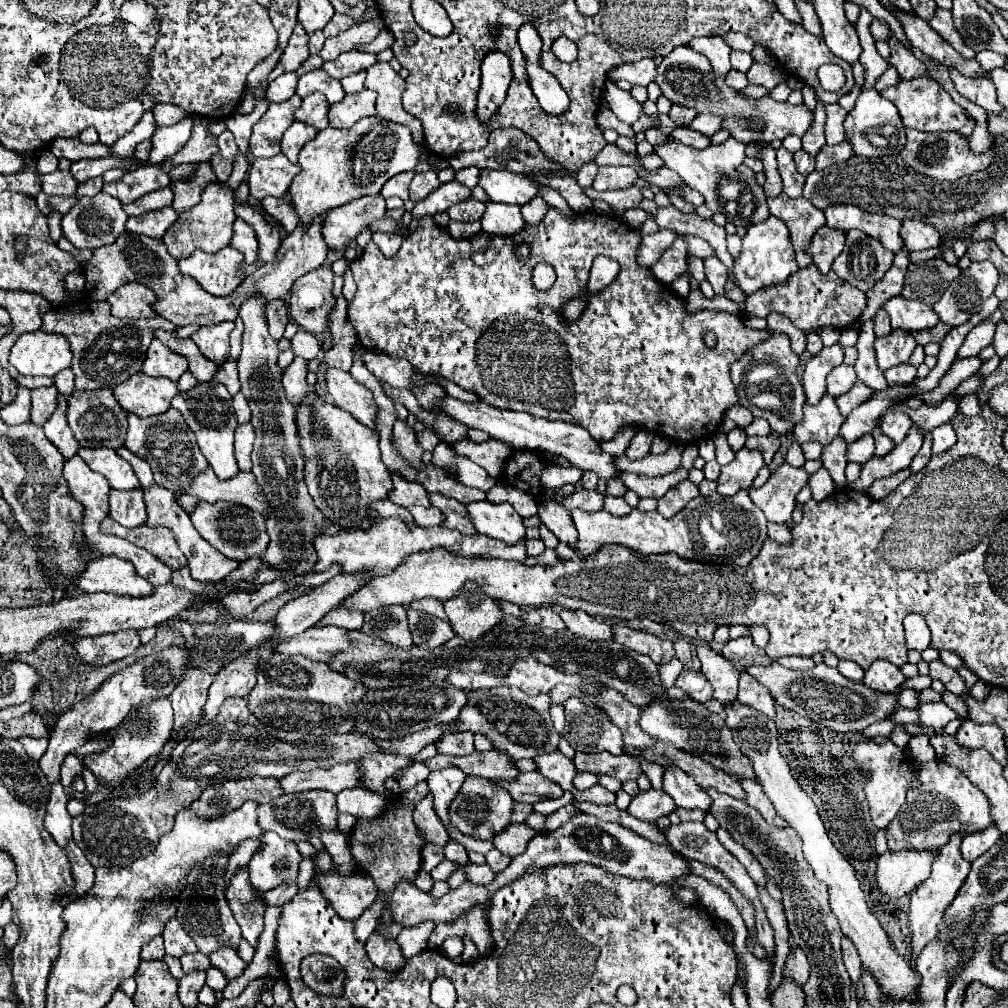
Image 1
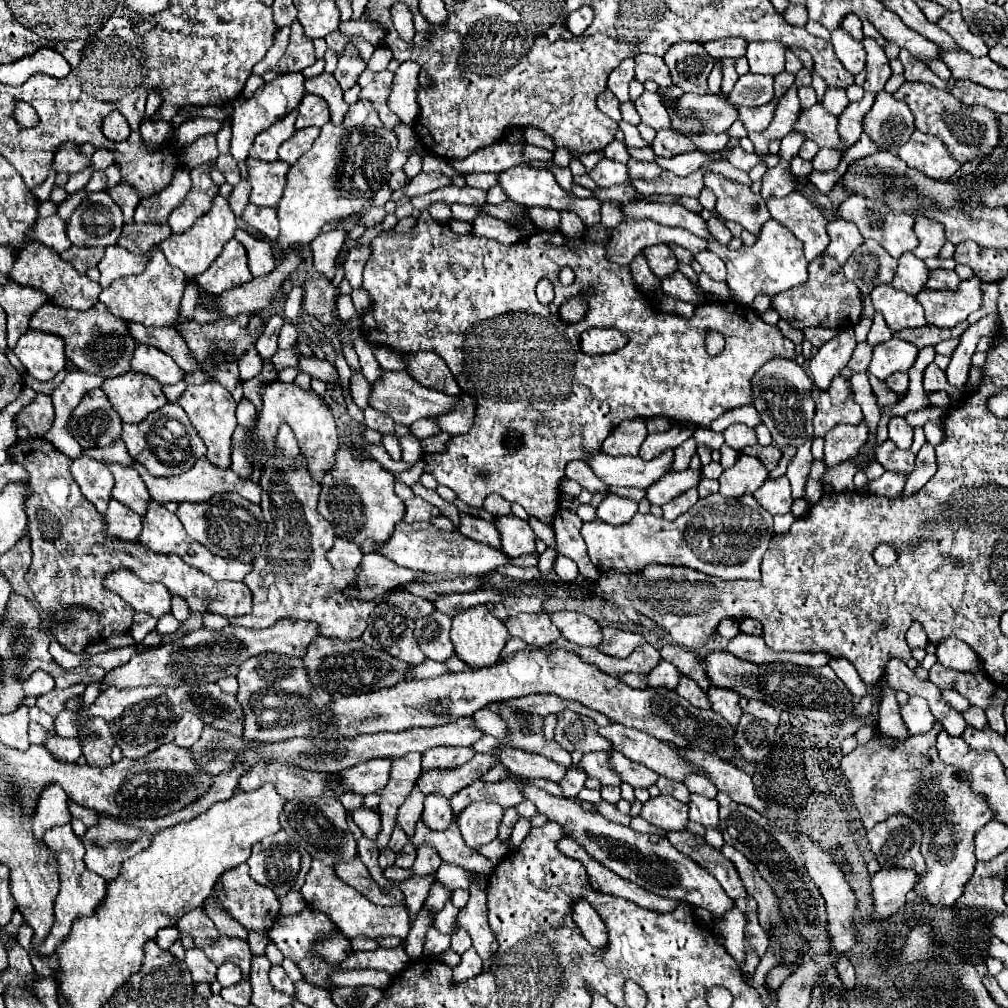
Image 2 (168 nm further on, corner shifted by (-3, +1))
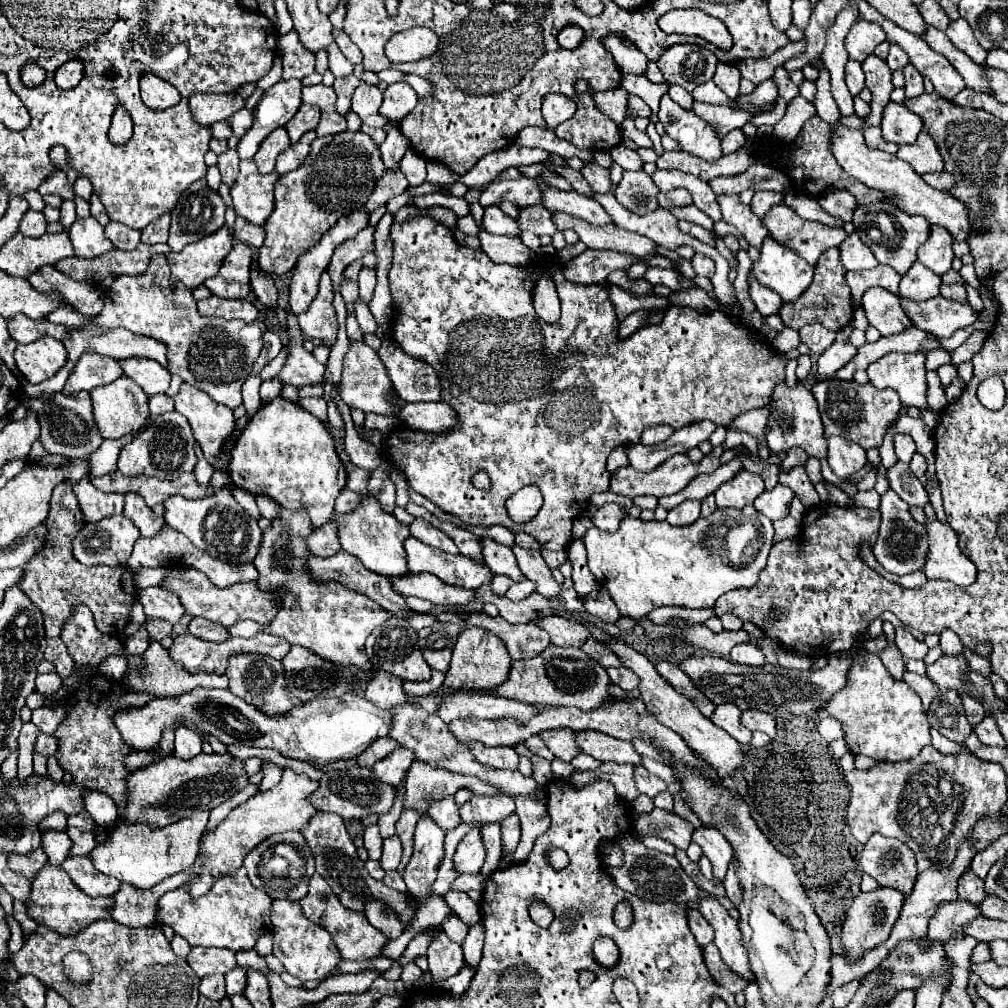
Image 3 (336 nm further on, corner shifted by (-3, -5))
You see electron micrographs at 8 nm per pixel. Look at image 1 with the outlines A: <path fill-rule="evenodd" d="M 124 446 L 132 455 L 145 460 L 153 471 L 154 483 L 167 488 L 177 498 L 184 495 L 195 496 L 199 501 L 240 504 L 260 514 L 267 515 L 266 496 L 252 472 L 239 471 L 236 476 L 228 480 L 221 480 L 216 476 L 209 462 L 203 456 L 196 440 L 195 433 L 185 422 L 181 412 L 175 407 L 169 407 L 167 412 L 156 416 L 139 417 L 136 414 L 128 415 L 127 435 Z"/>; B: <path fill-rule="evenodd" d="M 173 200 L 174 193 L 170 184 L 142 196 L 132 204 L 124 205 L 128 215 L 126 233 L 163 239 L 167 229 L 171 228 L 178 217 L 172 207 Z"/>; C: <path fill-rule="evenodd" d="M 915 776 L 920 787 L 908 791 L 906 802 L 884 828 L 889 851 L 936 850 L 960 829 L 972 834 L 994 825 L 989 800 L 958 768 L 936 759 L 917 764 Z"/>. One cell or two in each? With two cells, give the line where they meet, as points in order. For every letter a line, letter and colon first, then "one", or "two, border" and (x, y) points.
A: two, border (208, 467), (203, 469), (184, 488), (179, 488), (174, 493)
B: two, border (171, 207), (167, 206), (128, 217)
C: one

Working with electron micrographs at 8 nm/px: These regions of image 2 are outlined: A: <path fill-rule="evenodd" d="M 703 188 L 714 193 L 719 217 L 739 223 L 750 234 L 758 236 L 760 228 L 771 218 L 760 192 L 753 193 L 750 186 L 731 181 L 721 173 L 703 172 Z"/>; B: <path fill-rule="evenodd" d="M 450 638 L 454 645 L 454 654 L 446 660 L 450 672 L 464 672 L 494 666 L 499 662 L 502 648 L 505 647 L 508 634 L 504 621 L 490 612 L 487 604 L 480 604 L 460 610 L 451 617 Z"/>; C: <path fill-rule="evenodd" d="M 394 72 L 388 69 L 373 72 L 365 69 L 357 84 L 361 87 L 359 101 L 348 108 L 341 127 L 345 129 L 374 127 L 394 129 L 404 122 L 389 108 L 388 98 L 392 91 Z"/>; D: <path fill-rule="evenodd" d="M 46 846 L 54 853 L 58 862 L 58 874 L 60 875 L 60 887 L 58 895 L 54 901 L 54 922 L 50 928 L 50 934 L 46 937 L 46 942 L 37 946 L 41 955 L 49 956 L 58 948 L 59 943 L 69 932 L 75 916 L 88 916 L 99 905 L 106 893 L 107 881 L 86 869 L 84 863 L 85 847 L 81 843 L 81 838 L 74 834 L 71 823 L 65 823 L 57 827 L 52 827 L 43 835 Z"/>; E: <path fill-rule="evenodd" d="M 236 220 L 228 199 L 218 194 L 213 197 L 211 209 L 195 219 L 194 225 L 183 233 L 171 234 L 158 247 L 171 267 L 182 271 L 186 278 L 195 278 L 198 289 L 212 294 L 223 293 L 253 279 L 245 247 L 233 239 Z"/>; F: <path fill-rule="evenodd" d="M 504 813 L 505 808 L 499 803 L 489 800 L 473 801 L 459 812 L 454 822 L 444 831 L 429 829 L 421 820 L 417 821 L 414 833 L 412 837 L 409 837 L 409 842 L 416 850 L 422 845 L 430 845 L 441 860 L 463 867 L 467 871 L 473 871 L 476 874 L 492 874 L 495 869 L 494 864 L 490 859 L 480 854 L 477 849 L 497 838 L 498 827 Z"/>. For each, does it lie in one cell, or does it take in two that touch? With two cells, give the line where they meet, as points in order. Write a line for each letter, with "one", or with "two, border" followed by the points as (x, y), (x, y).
A: one
B: two, border (454, 654), (465, 660), (475, 668)
C: two, border (359, 99), (367, 98), (373, 104), (383, 125)
D: one
E: two, border (232, 237), (223, 246), (219, 255), (196, 278)
F: two, border (456, 819), (463, 843), (476, 850)

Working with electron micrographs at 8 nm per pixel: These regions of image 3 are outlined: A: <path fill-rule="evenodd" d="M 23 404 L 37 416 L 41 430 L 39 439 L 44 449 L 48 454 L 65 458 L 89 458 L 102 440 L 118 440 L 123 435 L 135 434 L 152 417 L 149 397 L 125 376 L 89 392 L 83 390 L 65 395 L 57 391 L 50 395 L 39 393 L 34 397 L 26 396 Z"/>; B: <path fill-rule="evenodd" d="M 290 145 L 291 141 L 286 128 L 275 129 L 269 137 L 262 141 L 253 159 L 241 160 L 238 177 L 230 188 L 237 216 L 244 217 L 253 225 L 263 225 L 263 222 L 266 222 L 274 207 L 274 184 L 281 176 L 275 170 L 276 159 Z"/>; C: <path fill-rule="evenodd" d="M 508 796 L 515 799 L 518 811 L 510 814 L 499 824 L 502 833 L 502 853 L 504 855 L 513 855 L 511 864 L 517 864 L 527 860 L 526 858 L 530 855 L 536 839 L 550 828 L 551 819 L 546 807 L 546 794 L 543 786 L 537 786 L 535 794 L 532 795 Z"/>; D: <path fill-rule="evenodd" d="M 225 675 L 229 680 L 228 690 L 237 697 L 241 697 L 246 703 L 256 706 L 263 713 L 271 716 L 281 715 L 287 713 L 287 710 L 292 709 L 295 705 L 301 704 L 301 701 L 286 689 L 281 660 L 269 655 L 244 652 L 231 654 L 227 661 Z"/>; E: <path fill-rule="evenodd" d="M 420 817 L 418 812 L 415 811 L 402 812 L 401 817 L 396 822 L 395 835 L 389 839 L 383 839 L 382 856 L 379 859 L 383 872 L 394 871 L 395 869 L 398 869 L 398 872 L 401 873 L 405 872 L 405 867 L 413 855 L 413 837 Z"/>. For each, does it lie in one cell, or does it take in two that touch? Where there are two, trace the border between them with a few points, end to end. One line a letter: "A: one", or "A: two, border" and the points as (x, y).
A: two, border (89, 392), (93, 420), (97, 433), (103, 439)
B: two, border (253, 159), (257, 170), (262, 174), (274, 170)
C: two, border (518, 811), (520, 837), (513, 854)
D: one
E: two, border (395, 833), (401, 845), (401, 854), (397, 868)

